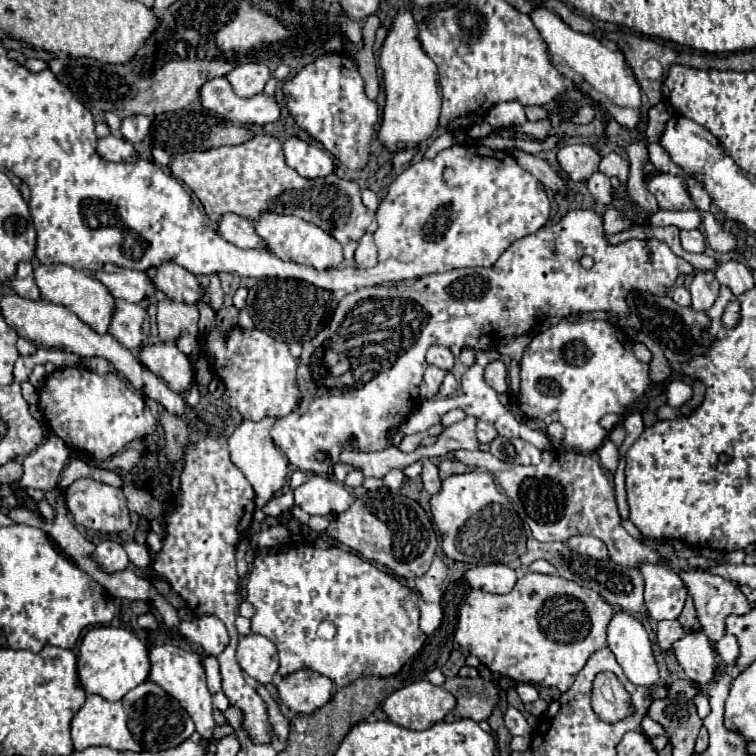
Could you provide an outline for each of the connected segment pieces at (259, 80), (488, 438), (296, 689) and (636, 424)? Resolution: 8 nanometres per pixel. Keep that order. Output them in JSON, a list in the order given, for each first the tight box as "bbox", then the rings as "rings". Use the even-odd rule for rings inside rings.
[{"bbox":[225,63,271,97],"rings":[[[245,63],[245,65],[237,65],[225,77],[231,83],[235,95],[253,97],[263,93],[263,87],[269,81],[271,71],[267,65],[261,65],[261,63]]]},{"bbox":[477,421,497,443],"rings":[[[479,421],[477,423],[477,437],[481,443],[491,443],[497,437],[497,429],[487,421]]]},{"bbox":[277,671,333,713],"rings":[[[297,671],[297,675],[289,675],[285,677],[281,683],[277,683],[277,689],[279,689],[279,695],[281,695],[281,701],[295,713],[313,713],[315,709],[323,707],[331,695],[333,695],[333,681],[323,677],[323,675],[317,675],[313,671]]]},{"bbox":[619,413,645,457],"rings":[[[629,413],[629,415],[623,417],[623,427],[627,429],[627,437],[625,437],[623,445],[619,447],[619,455],[621,455],[621,457],[623,457],[623,455],[627,453],[627,449],[639,439],[639,435],[641,435],[643,429],[645,429],[645,425],[643,425],[643,419],[641,419],[639,413]]]}]

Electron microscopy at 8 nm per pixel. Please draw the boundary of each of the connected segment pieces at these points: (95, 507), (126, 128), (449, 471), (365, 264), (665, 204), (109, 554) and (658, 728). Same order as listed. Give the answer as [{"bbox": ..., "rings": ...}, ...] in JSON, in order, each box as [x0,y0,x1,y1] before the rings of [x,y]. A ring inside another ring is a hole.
[{"bbox":[69,477,129,533],"rings":[[[91,477],[77,479],[73,481],[73,485],[69,485],[69,511],[73,513],[79,525],[99,533],[119,533],[129,529],[129,509],[127,509],[123,491],[117,487],[99,483]]]},{"bbox":[121,115,153,143],"rings":[[[133,115],[123,119],[121,123],[121,133],[125,139],[131,143],[140,142],[143,137],[150,134],[153,117],[145,115]]]},{"bbox":[439,457,467,479],"rings":[[[447,457],[447,459],[443,459],[439,463],[439,475],[441,475],[441,479],[447,479],[447,477],[451,477],[455,473],[465,473],[465,471],[467,471],[467,467],[461,461],[451,459],[451,457]]]},{"bbox":[355,235,377,269],"rings":[[[363,235],[355,251],[355,263],[359,269],[371,269],[377,265],[377,247],[373,235]]]},{"bbox":[647,173,695,211],"rings":[[[657,173],[647,179],[647,187],[657,197],[657,203],[661,209],[669,209],[669,211],[695,209],[691,197],[687,193],[687,185],[685,185],[683,177]]]},{"bbox":[91,541,129,573],"rings":[[[103,541],[95,547],[95,551],[91,553],[91,559],[97,563],[97,567],[105,573],[117,573],[123,571],[129,565],[127,553],[123,551],[123,547],[119,543],[113,541]]]},{"bbox":[641,716,664,739],"rings":[[[646,716],[641,722],[641,727],[643,729],[644,734],[649,738],[653,739],[655,736],[659,736],[664,733],[664,729],[662,726],[651,718]]]}]

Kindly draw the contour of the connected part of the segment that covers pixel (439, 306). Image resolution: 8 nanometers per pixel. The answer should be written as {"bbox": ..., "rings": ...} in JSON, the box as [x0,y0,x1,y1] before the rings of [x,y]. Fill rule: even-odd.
{"bbox":[271,209,693,475],"rings":[[[573,209],[573,211],[567,211],[565,217],[563,217],[559,223],[555,223],[555,225],[545,225],[545,227],[541,227],[537,233],[531,233],[531,235],[527,235],[527,237],[515,241],[515,243],[497,259],[497,263],[495,263],[493,267],[489,267],[489,269],[485,269],[485,267],[451,269],[451,271],[445,271],[445,273],[421,277],[421,279],[417,279],[413,285],[395,285],[395,287],[383,287],[383,285],[379,287],[379,285],[375,285],[375,287],[357,289],[357,291],[345,295],[345,297],[339,301],[339,305],[337,305],[337,309],[335,309],[335,313],[333,313],[333,319],[329,321],[329,323],[337,323],[337,327],[333,327],[335,331],[331,331],[333,335],[337,335],[337,343],[339,343],[339,345],[351,345],[347,351],[343,351],[343,355],[349,359],[349,371],[351,371],[351,375],[353,375],[353,379],[355,379],[353,387],[350,389],[340,389],[325,387],[325,385],[323,385],[323,371],[321,371],[321,367],[323,367],[323,357],[325,357],[325,355],[323,355],[323,347],[315,347],[315,343],[311,341],[313,351],[311,351],[309,357],[301,355],[301,365],[299,365],[299,371],[297,371],[297,377],[299,377],[299,383],[301,383],[301,403],[299,403],[299,407],[297,407],[293,413],[289,413],[287,417],[277,419],[277,423],[271,427],[271,437],[273,437],[275,445],[289,457],[291,465],[295,465],[297,469],[301,469],[301,471],[305,471],[305,473],[331,475],[331,473],[333,473],[333,465],[339,463],[339,451],[341,451],[341,447],[349,441],[349,437],[355,437],[355,439],[357,439],[357,441],[355,441],[355,447],[357,447],[357,449],[363,449],[363,451],[381,451],[381,449],[387,447],[389,431],[395,429],[395,427],[399,427],[399,423],[407,417],[407,413],[415,407],[415,401],[419,399],[419,385],[421,385],[421,379],[423,379],[423,371],[425,371],[425,367],[427,367],[425,353],[427,353],[427,349],[429,349],[431,345],[447,347],[447,349],[453,351],[455,357],[459,357],[459,351],[461,351],[463,347],[471,347],[471,349],[475,349],[475,351],[477,351],[477,349],[489,349],[489,347],[493,347],[493,343],[499,343],[499,341],[505,339],[505,337],[517,337],[517,335],[527,333],[527,331],[539,321],[541,313],[543,313],[543,317],[575,317],[575,315],[581,315],[581,313],[595,313],[595,311],[605,311],[605,313],[611,313],[611,315],[621,315],[621,313],[627,313],[627,311],[629,311],[629,307],[627,307],[627,295],[629,295],[631,291],[643,291],[643,293],[651,293],[651,295],[665,295],[669,289],[675,287],[675,281],[677,281],[679,275],[691,275],[691,273],[693,273],[691,263],[687,263],[685,259],[677,257],[677,255],[669,249],[669,245],[667,245],[665,241],[657,241],[657,239],[629,239],[629,241],[623,241],[623,243],[619,243],[619,245],[609,245],[609,243],[607,243],[607,235],[605,235],[605,231],[603,231],[603,217],[599,217],[599,215],[597,215],[595,211],[591,211],[591,209]],[[583,255],[591,255],[591,257],[593,257],[593,267],[591,267],[591,269],[583,269],[583,267],[581,267],[579,259],[581,259]],[[337,317],[345,317],[345,331],[341,331],[343,321],[337,319]],[[355,333],[361,333],[361,347],[355,345]],[[317,453],[323,453],[327,459],[319,461],[319,459],[317,459]]]}

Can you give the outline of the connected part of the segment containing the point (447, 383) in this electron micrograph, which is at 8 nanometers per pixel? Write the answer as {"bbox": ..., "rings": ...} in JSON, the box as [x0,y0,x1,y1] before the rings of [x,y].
{"bbox":[439,373,457,397],"rings":[[[447,373],[443,383],[441,383],[441,389],[439,389],[439,395],[447,397],[447,395],[453,395],[457,391],[457,379],[453,377],[453,373]]]}

